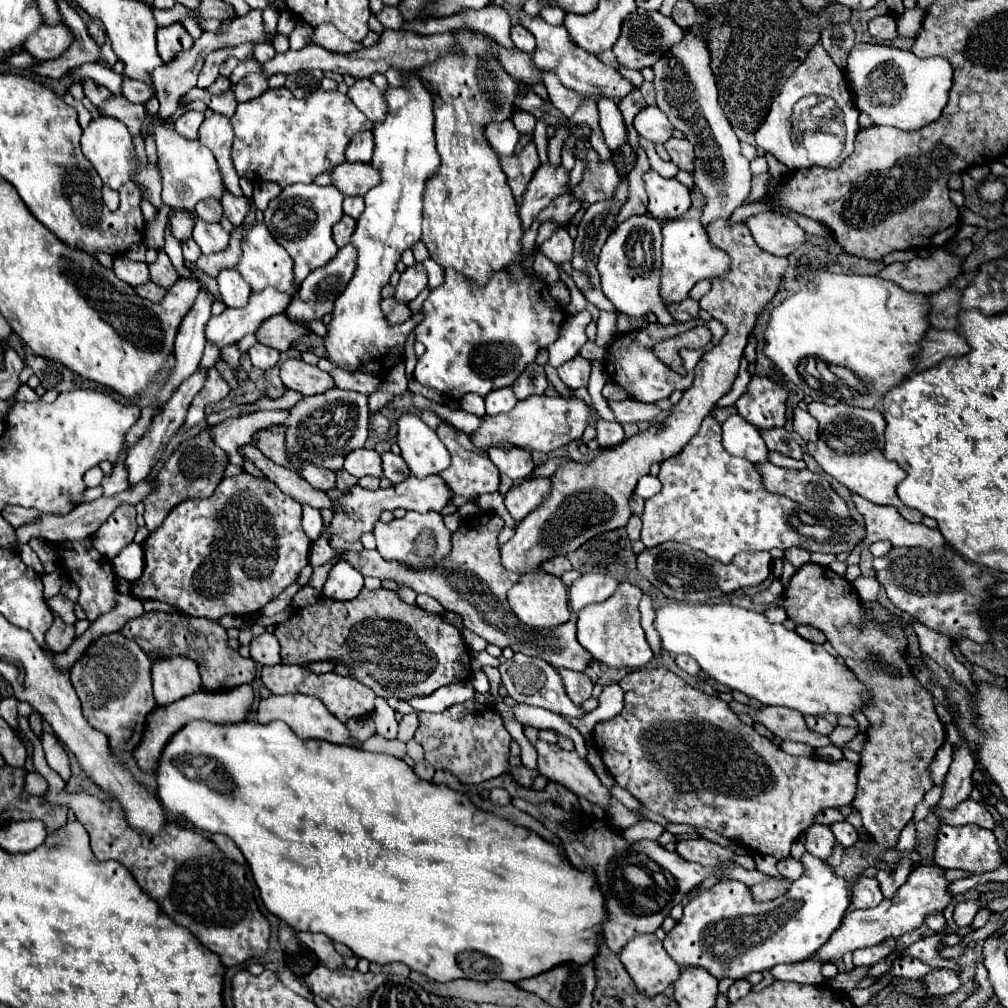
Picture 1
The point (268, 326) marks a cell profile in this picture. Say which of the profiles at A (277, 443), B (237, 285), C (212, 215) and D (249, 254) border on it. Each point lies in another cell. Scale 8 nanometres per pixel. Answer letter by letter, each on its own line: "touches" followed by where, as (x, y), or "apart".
A: apart
B: apart
C: apart
D: apart

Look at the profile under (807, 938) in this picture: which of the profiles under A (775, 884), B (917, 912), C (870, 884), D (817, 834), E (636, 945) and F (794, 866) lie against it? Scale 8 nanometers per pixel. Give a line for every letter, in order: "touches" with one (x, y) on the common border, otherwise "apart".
A: touches (771, 899)
B: touches (831, 933)
C: touches (850, 893)
D: touches (814, 855)
E: touches (670, 956)
F: touches (804, 870)

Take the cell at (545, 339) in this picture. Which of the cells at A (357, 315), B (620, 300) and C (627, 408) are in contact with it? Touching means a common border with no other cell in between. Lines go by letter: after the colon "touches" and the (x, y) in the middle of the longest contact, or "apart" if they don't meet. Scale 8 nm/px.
A: touches (420, 320)
B: apart
C: apart

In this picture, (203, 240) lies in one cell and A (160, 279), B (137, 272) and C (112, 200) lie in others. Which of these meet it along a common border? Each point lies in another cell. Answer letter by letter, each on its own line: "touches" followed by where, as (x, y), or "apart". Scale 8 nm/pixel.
A: apart
B: apart
C: apart

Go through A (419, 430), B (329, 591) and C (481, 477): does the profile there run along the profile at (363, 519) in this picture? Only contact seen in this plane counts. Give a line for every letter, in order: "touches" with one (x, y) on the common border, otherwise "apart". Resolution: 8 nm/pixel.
A: touches (423, 478)
B: apart
C: touches (446, 484)

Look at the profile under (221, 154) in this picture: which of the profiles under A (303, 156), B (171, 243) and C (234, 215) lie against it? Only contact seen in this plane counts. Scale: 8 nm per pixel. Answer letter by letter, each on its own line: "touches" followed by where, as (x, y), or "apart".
A: touches (231, 149)
B: apart
C: touches (234, 195)

